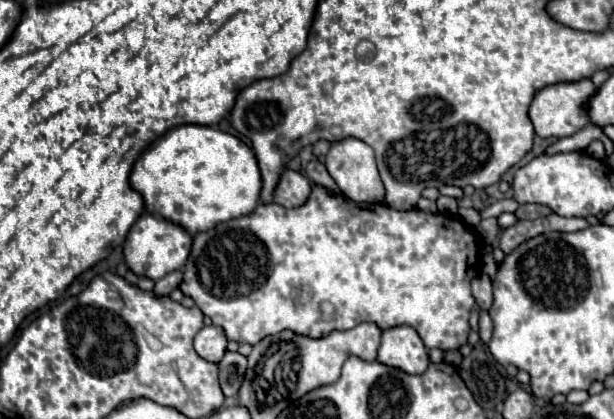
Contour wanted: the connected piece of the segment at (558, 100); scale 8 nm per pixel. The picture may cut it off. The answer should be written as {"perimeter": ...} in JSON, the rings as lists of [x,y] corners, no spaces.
{"perimeter":[[[581,79],[575,83],[557,83],[537,91],[529,107],[529,117],[533,121],[535,133],[539,137],[569,137],[581,131],[585,125],[589,125],[587,101],[595,95],[595,91],[597,87],[591,83],[591,79]]]}

